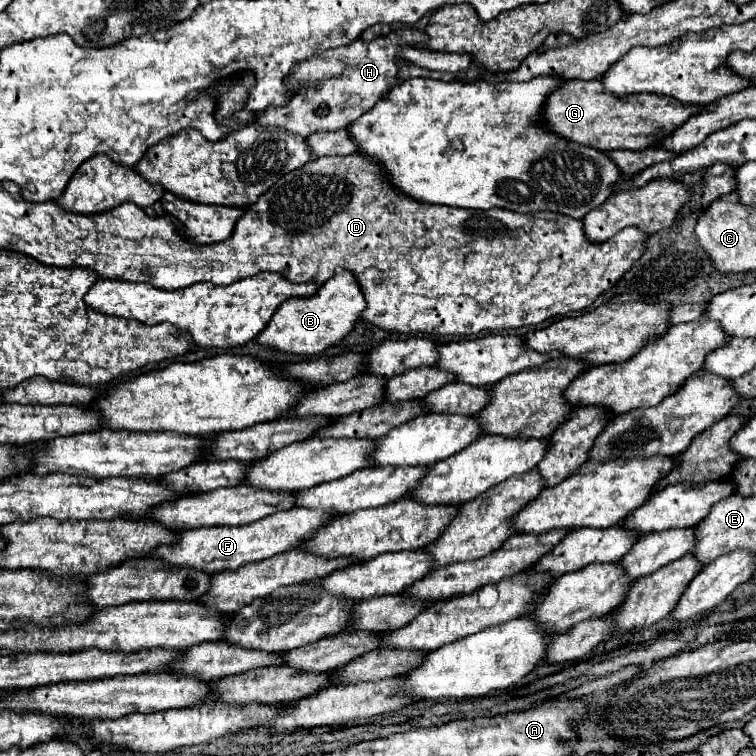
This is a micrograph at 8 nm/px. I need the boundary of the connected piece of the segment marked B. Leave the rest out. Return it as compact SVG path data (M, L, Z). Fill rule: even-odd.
M338 268L336 274L320 286L320 290L308 298L288 298L270 318L268 326L256 336L260 346L278 350L292 356L318 356L326 348L340 342L358 320L360 312L366 308L362 290L356 278Z

